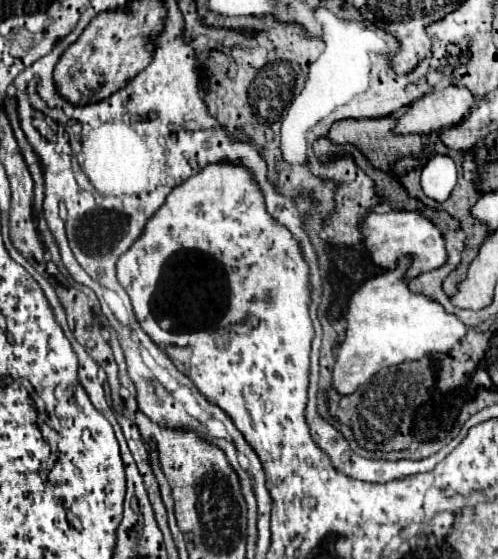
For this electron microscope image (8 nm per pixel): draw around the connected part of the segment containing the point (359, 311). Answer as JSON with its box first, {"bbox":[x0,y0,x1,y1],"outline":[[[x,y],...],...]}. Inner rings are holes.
{"bbox":[332,257,466,395],"outline":[[[406,257],[396,269],[368,279],[368,283],[356,289],[352,299],[348,299],[344,309],[346,337],[340,343],[332,375],[332,387],[338,395],[354,393],[384,367],[416,361],[434,351],[446,353],[466,335],[466,327],[454,315],[446,313],[442,305],[408,291],[404,281],[408,267],[410,259]]]}

